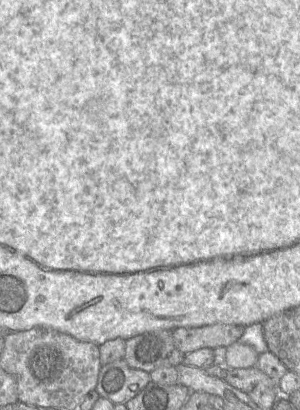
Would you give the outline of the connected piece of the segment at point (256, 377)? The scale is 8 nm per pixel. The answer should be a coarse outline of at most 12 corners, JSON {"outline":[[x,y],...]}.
{"outline":[[257,367],[205,369],[245,393],[257,385],[277,388]]}

